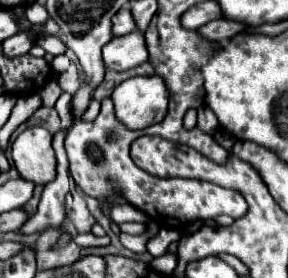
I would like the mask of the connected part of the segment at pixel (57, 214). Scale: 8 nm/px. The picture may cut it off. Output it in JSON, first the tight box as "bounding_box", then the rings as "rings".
{"bounding_box":[19,131,71,235],"rings":[[[63,131],[55,133],[53,149],[57,153],[57,177],[43,187],[37,213],[27,221],[27,225],[19,229],[23,235],[43,233],[47,229],[61,229],[65,221],[65,197],[71,189],[71,183],[69,183],[69,161],[67,161],[63,141],[65,141],[65,133]]]}

